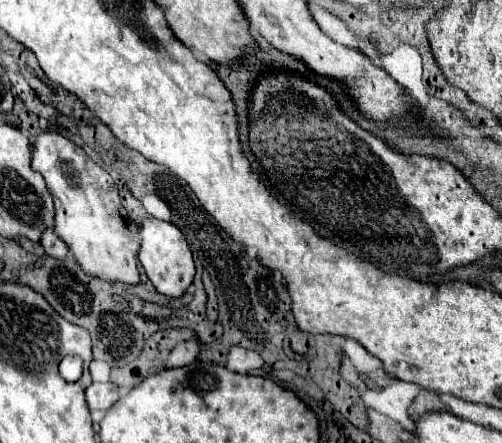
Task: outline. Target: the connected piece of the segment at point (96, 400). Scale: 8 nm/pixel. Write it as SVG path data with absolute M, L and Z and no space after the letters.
M94 382L86 388L86 402L90 410L108 410L110 406L116 404L118 398L120 398L120 392L112 382L104 382L104 384Z

